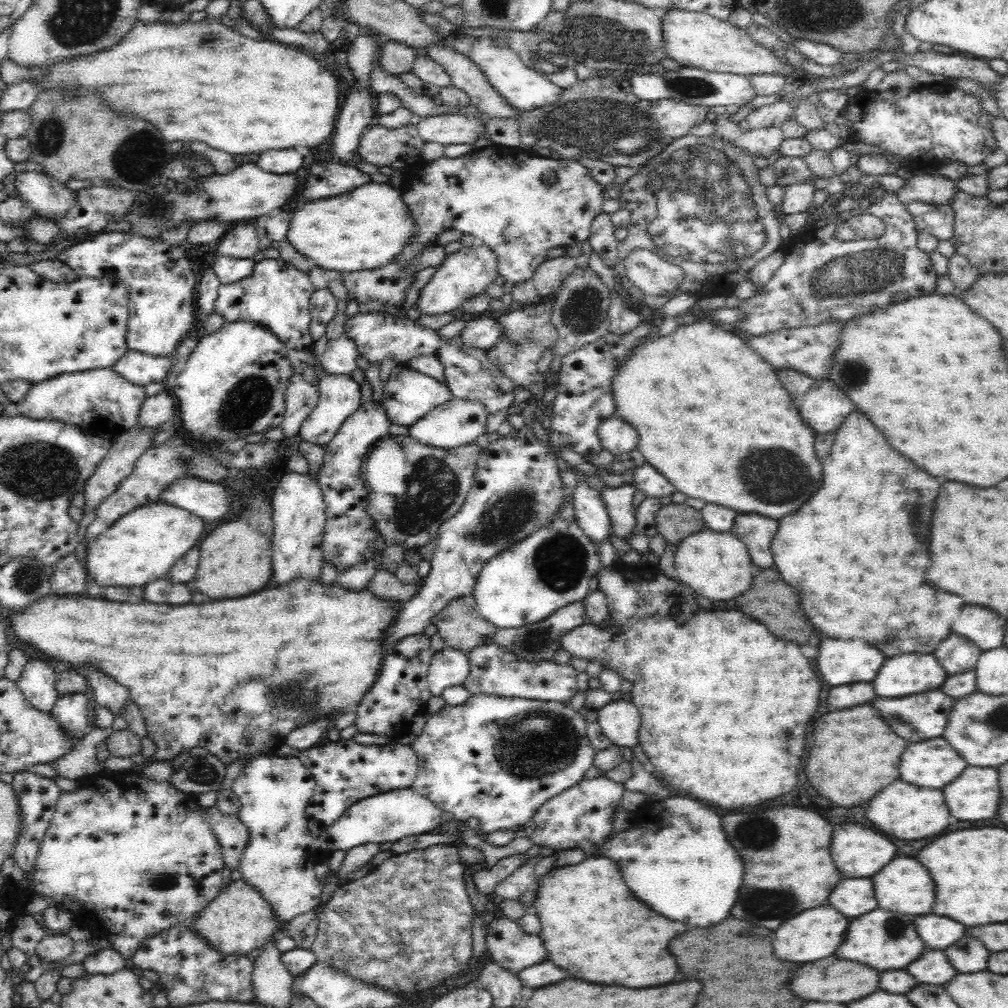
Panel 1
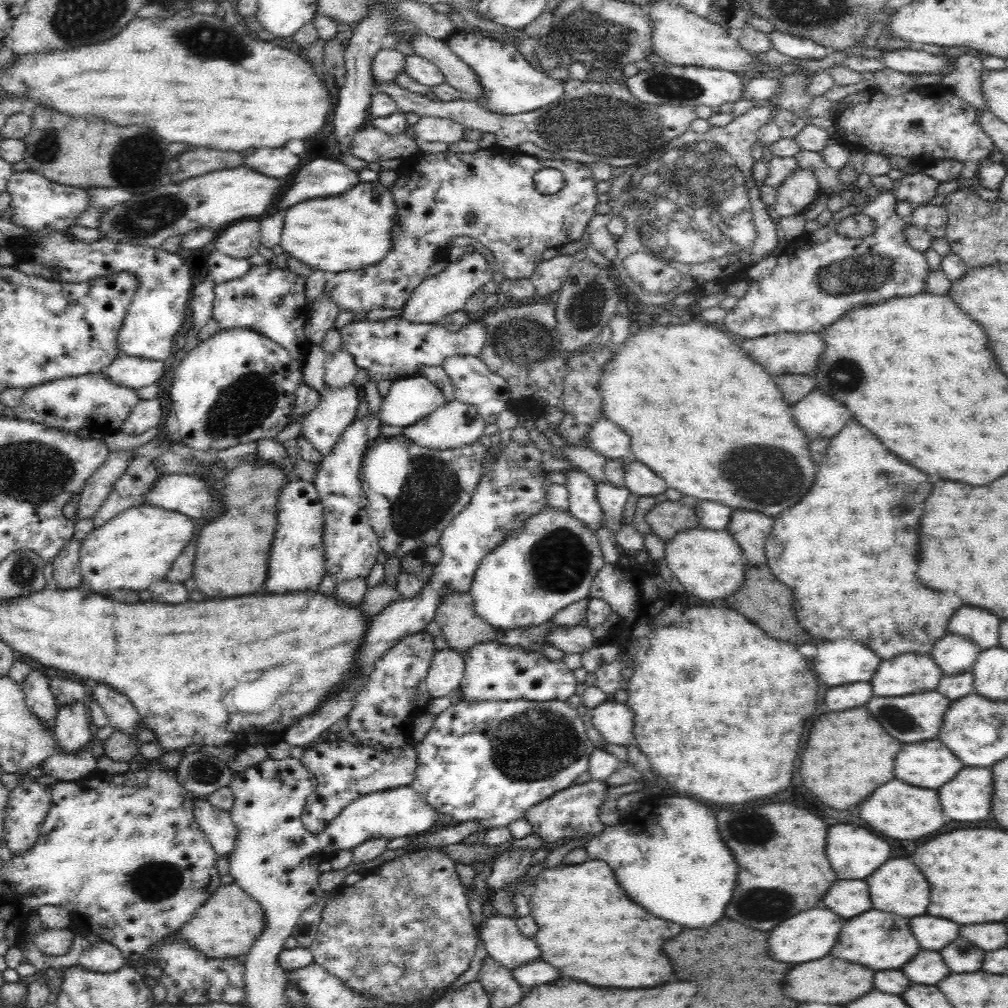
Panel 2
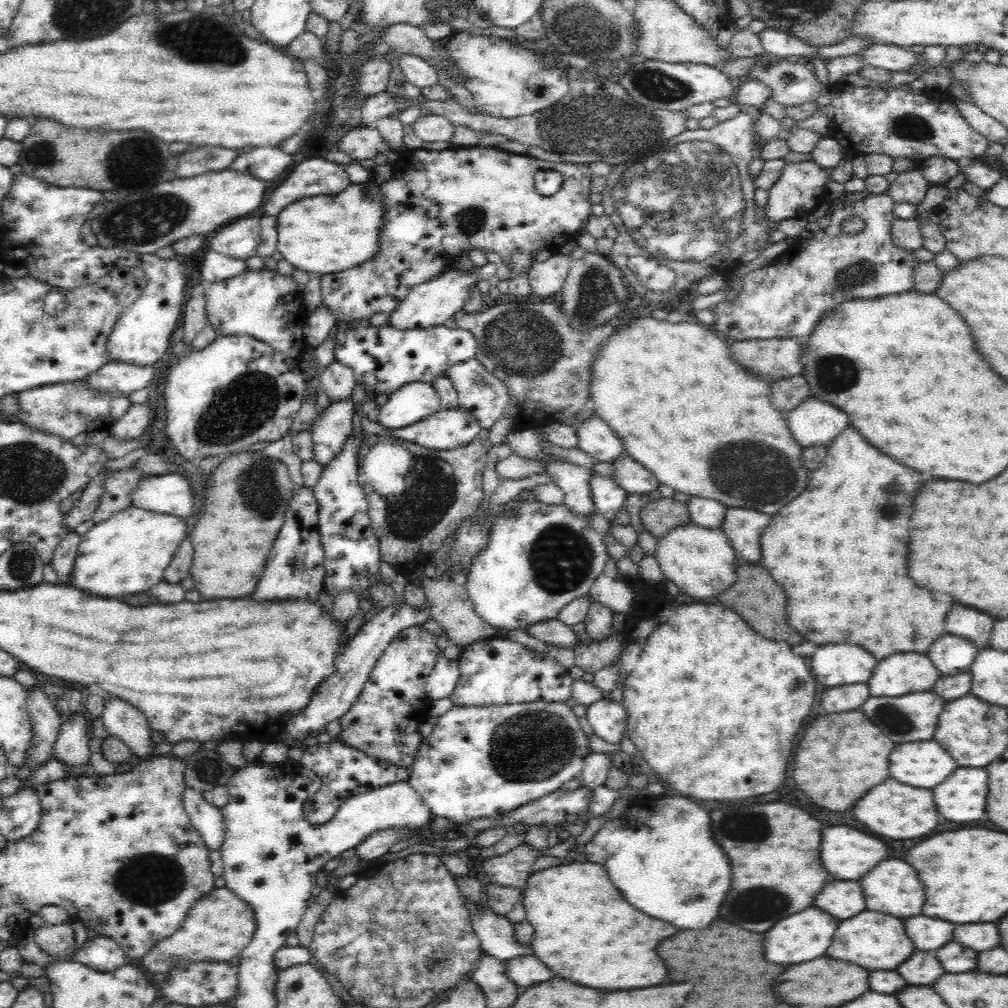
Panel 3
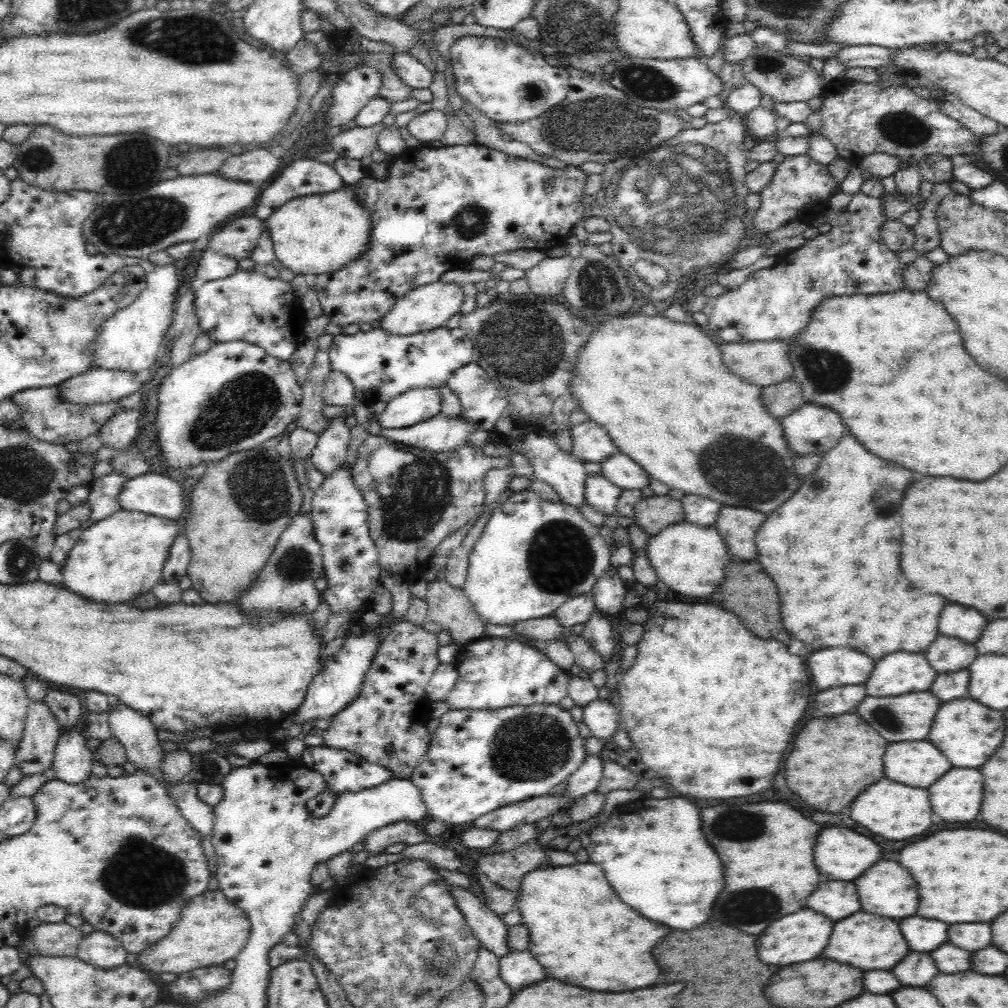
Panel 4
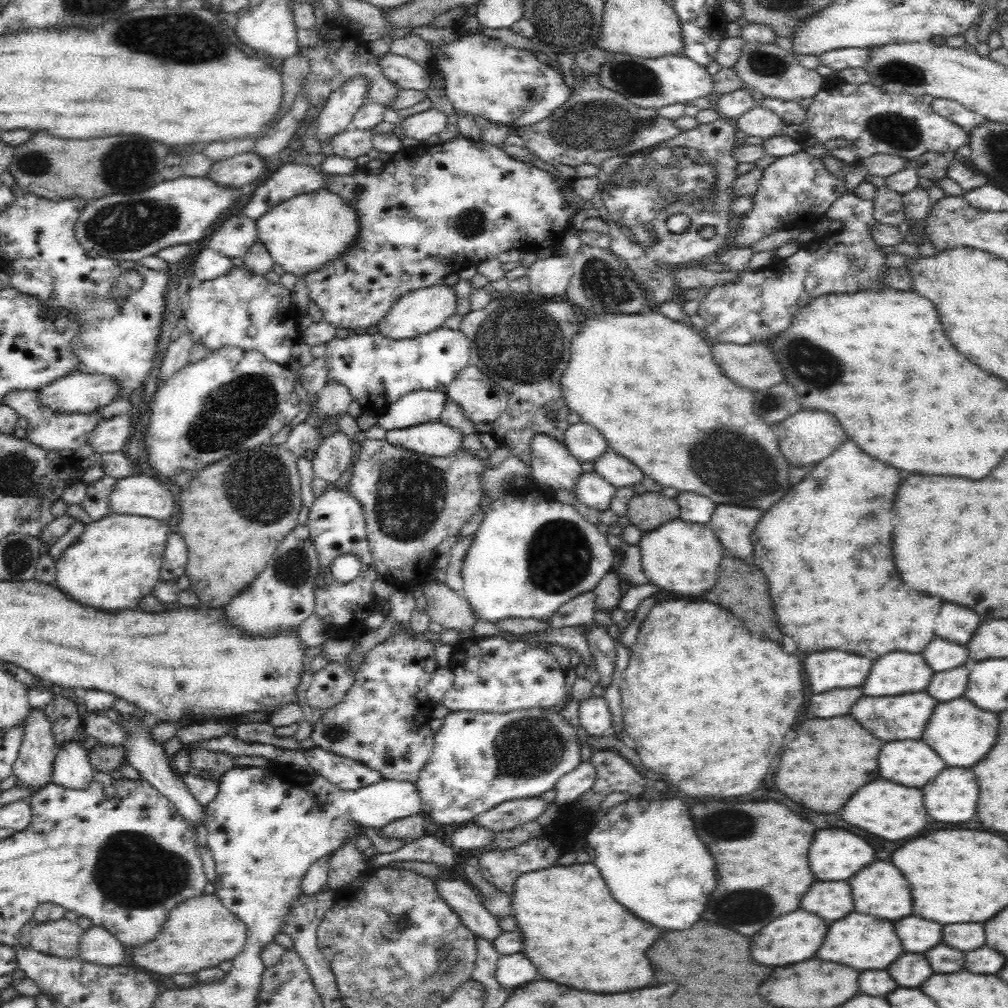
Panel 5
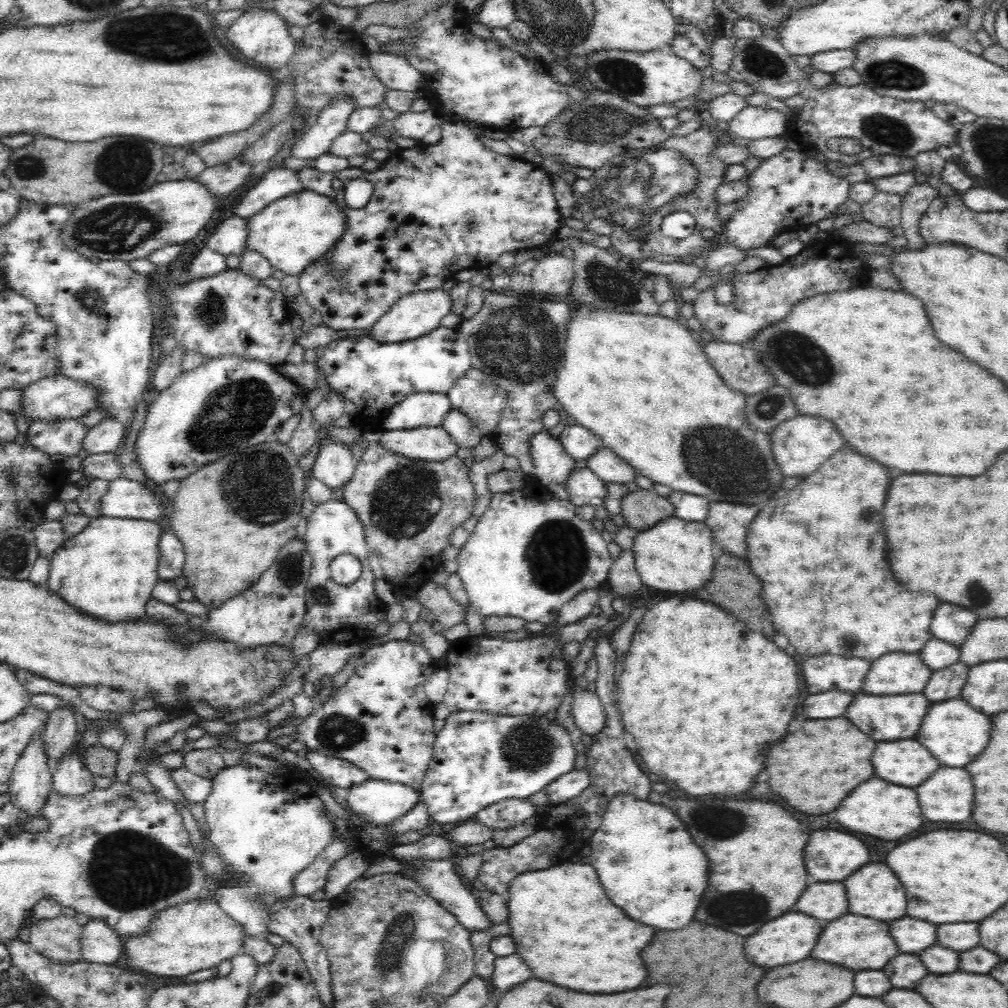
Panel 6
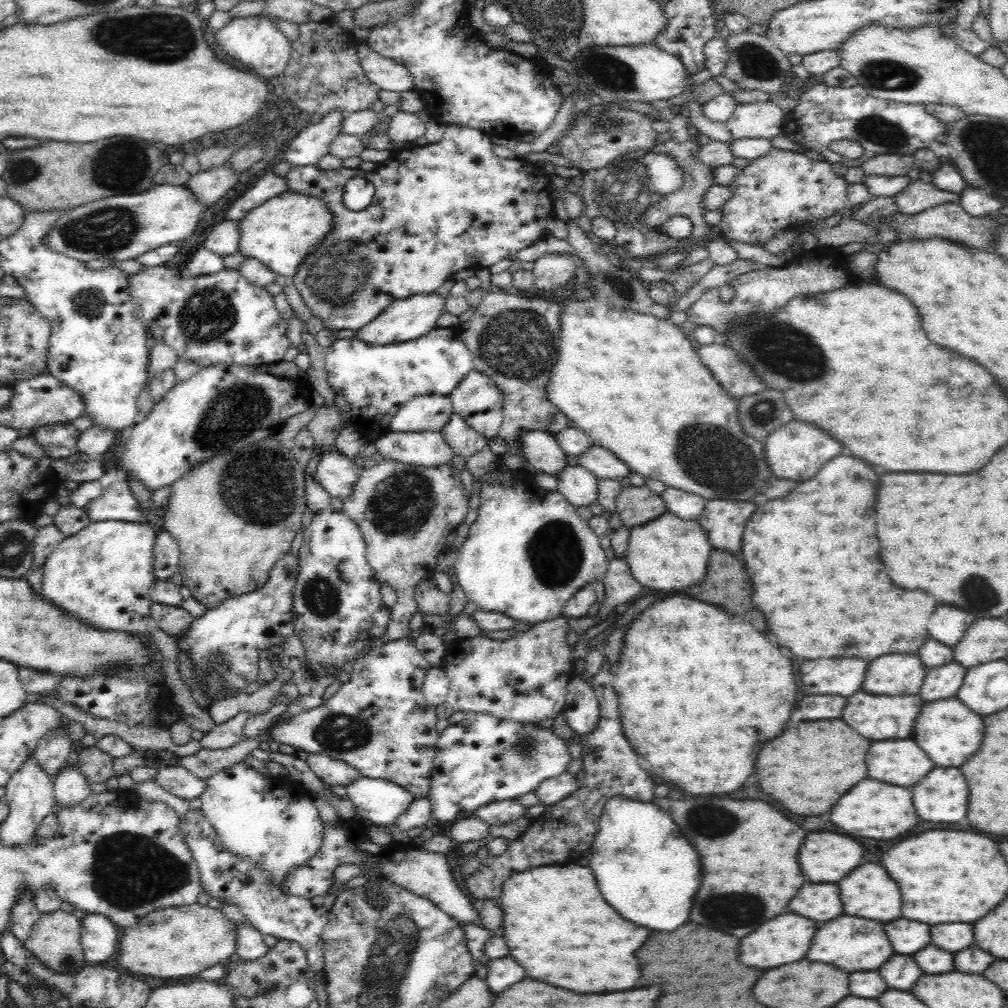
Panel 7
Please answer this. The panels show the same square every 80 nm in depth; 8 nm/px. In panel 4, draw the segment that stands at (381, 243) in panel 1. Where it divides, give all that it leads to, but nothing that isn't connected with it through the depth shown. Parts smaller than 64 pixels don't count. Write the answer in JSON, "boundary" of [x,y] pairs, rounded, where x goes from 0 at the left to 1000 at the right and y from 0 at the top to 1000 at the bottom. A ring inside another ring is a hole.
{"boundary":[[[339,186],[331,190],[291,196],[260,218],[260,224],[266,229],[273,255],[282,266],[308,276],[338,268],[363,249],[367,209],[355,201],[349,188]]]}

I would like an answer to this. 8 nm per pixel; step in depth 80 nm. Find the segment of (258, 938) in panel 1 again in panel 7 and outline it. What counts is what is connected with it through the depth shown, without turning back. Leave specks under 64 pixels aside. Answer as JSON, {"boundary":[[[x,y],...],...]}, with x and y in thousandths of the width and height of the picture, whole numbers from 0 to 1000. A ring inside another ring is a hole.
{"boundary":[[[192,896],[186,900],[162,900],[151,903],[136,917],[123,921],[115,954],[118,960],[135,968],[181,970],[227,953],[232,948],[234,920],[219,903]]]}

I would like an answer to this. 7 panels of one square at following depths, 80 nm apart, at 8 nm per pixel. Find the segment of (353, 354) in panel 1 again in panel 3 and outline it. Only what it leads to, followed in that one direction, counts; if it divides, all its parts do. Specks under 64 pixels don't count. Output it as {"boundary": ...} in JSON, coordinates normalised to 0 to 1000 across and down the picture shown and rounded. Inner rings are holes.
{"boundary":[[[329,358],[317,372],[318,388],[327,399],[347,397],[353,378],[349,366],[341,364],[335,358]]]}

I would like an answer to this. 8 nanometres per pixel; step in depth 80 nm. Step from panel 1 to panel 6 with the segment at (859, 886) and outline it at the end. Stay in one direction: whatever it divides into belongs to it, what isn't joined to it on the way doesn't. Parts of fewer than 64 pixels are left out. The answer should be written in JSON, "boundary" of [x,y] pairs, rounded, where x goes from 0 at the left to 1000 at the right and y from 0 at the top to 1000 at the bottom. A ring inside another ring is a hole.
{"boundary":[[[804,877],[790,893],[790,903],[810,913],[829,913],[841,905],[835,877]]]}

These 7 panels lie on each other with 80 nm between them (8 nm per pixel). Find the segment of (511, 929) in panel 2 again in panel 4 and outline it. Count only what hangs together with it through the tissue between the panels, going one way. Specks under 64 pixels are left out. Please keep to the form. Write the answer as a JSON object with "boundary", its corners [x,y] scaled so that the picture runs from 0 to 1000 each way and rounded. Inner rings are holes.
{"boundary":[[[444,878],[444,884],[477,937],[494,949],[506,945],[504,938],[500,936],[505,921],[500,917],[499,911],[478,897],[464,881]]]}

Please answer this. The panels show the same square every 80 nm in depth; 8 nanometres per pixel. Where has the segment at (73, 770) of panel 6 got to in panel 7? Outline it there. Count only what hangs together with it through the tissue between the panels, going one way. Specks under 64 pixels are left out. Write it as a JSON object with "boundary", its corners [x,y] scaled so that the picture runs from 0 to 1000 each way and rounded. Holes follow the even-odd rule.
{"boundary":[[[73,756],[65,760],[53,773],[55,797],[58,802],[79,800],[89,790],[89,777],[76,764]]]}

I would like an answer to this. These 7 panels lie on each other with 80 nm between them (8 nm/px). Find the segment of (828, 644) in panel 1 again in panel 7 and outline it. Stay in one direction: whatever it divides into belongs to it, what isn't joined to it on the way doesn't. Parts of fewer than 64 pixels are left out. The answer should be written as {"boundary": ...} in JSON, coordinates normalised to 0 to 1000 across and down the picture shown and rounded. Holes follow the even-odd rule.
{"boundary":[[[849,653],[802,655],[794,659],[794,677],[800,688],[831,688],[841,692],[853,685],[859,663],[861,657]]]}

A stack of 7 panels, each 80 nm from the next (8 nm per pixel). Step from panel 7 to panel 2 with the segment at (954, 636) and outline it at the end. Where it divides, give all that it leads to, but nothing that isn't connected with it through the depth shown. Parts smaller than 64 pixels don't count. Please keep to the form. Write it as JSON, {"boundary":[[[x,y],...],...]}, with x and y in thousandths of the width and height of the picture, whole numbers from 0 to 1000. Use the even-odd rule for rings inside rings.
{"boundary":[[[954,601],[940,615],[939,627],[962,634],[974,645],[990,642],[990,619],[994,613],[972,603]]]}

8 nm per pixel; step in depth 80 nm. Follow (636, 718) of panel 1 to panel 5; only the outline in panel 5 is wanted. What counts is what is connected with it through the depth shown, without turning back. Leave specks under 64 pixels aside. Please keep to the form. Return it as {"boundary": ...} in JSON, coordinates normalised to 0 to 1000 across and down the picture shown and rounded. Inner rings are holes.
{"boundary":[[[599,691],[581,692],[575,694],[573,701],[574,720],[579,722],[584,730],[595,730],[606,726],[607,709]]]}

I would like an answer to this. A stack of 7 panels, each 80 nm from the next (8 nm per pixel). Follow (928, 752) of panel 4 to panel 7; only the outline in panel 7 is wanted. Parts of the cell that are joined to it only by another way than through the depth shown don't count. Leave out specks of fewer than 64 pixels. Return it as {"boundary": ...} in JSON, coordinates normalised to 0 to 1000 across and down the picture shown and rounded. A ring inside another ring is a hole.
{"boundary":[[[873,734],[865,736],[859,746],[861,772],[889,778],[907,780],[925,762],[925,754],[905,734]]]}

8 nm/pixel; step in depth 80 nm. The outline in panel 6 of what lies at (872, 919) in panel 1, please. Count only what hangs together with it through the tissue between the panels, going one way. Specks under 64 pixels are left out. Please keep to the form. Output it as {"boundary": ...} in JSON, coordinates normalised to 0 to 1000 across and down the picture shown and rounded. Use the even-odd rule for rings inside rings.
{"boundary":[[[837,907],[831,913],[825,913],[817,919],[817,925],[813,927],[808,942],[804,944],[806,950],[825,954],[825,956],[835,956],[843,962],[875,962],[885,948],[889,948],[889,937],[885,929],[881,927],[881,919],[877,915],[859,911],[859,909],[847,909],[847,907]]]}

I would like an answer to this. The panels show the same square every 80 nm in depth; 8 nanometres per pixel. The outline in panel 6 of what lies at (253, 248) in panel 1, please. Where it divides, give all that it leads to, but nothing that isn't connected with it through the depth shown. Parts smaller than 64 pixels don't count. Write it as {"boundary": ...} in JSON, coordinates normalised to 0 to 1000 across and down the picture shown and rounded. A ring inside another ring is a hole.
{"boundary":[[[232,214],[224,216],[212,227],[204,245],[224,255],[240,253],[244,246],[244,217]]]}

